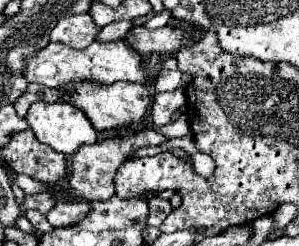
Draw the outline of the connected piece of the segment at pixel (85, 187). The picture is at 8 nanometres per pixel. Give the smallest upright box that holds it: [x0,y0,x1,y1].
[68,129,162,201]

